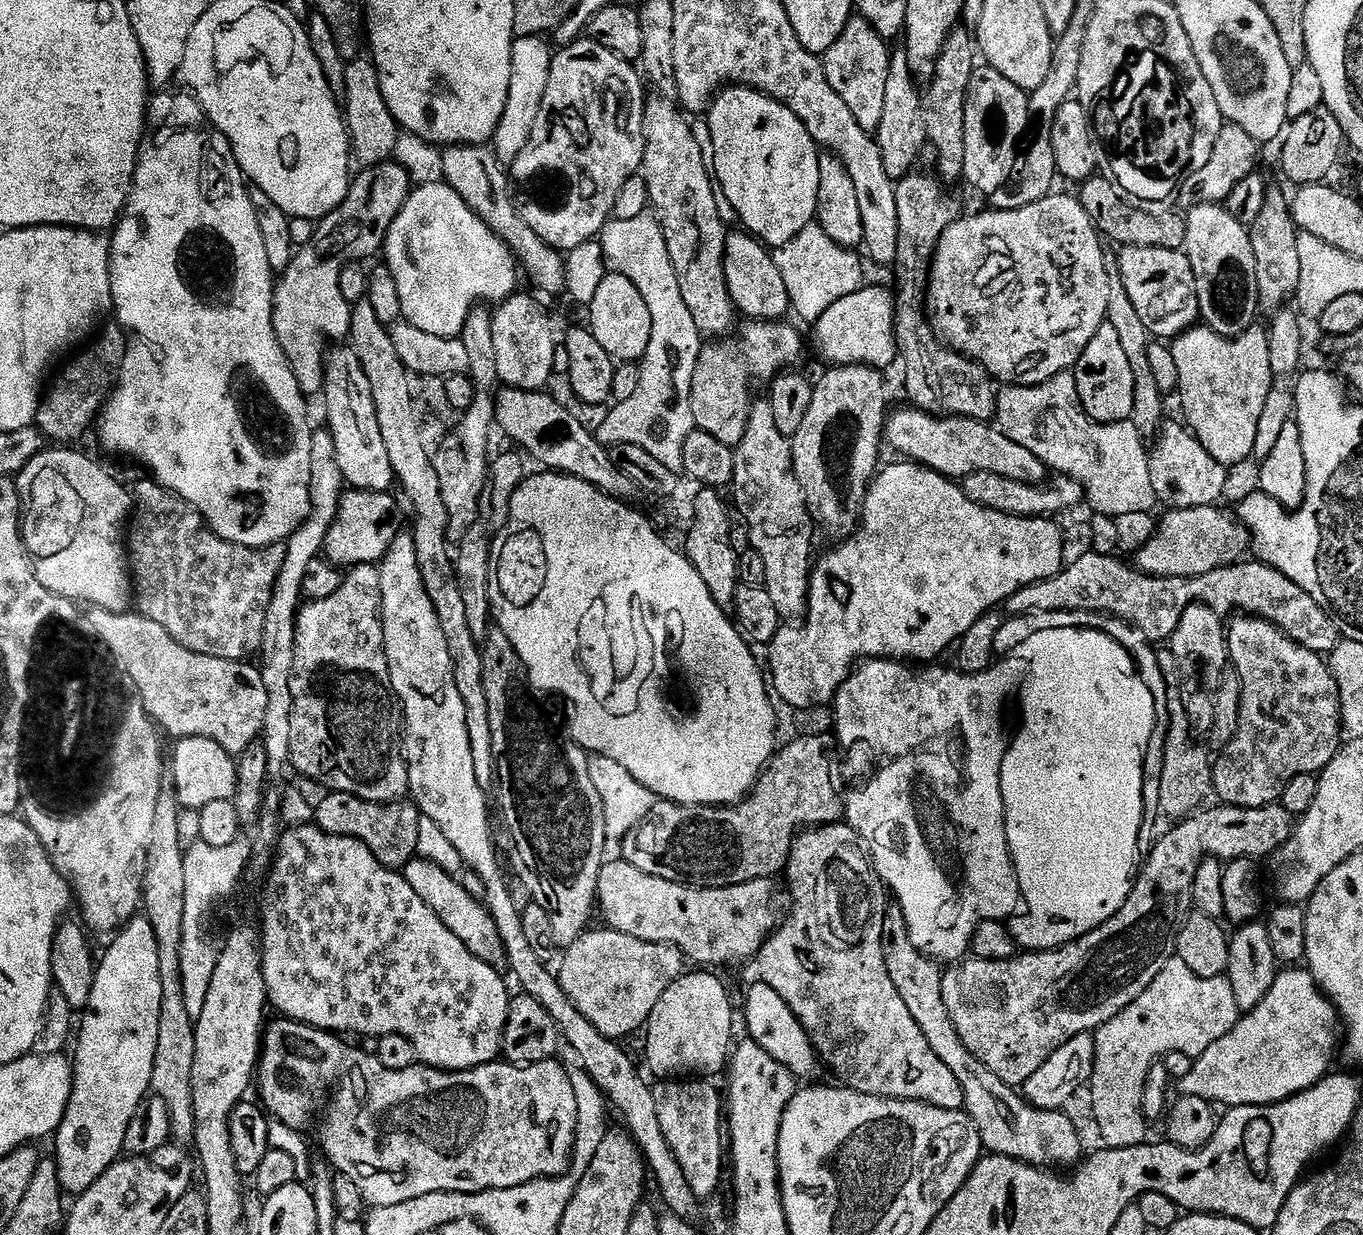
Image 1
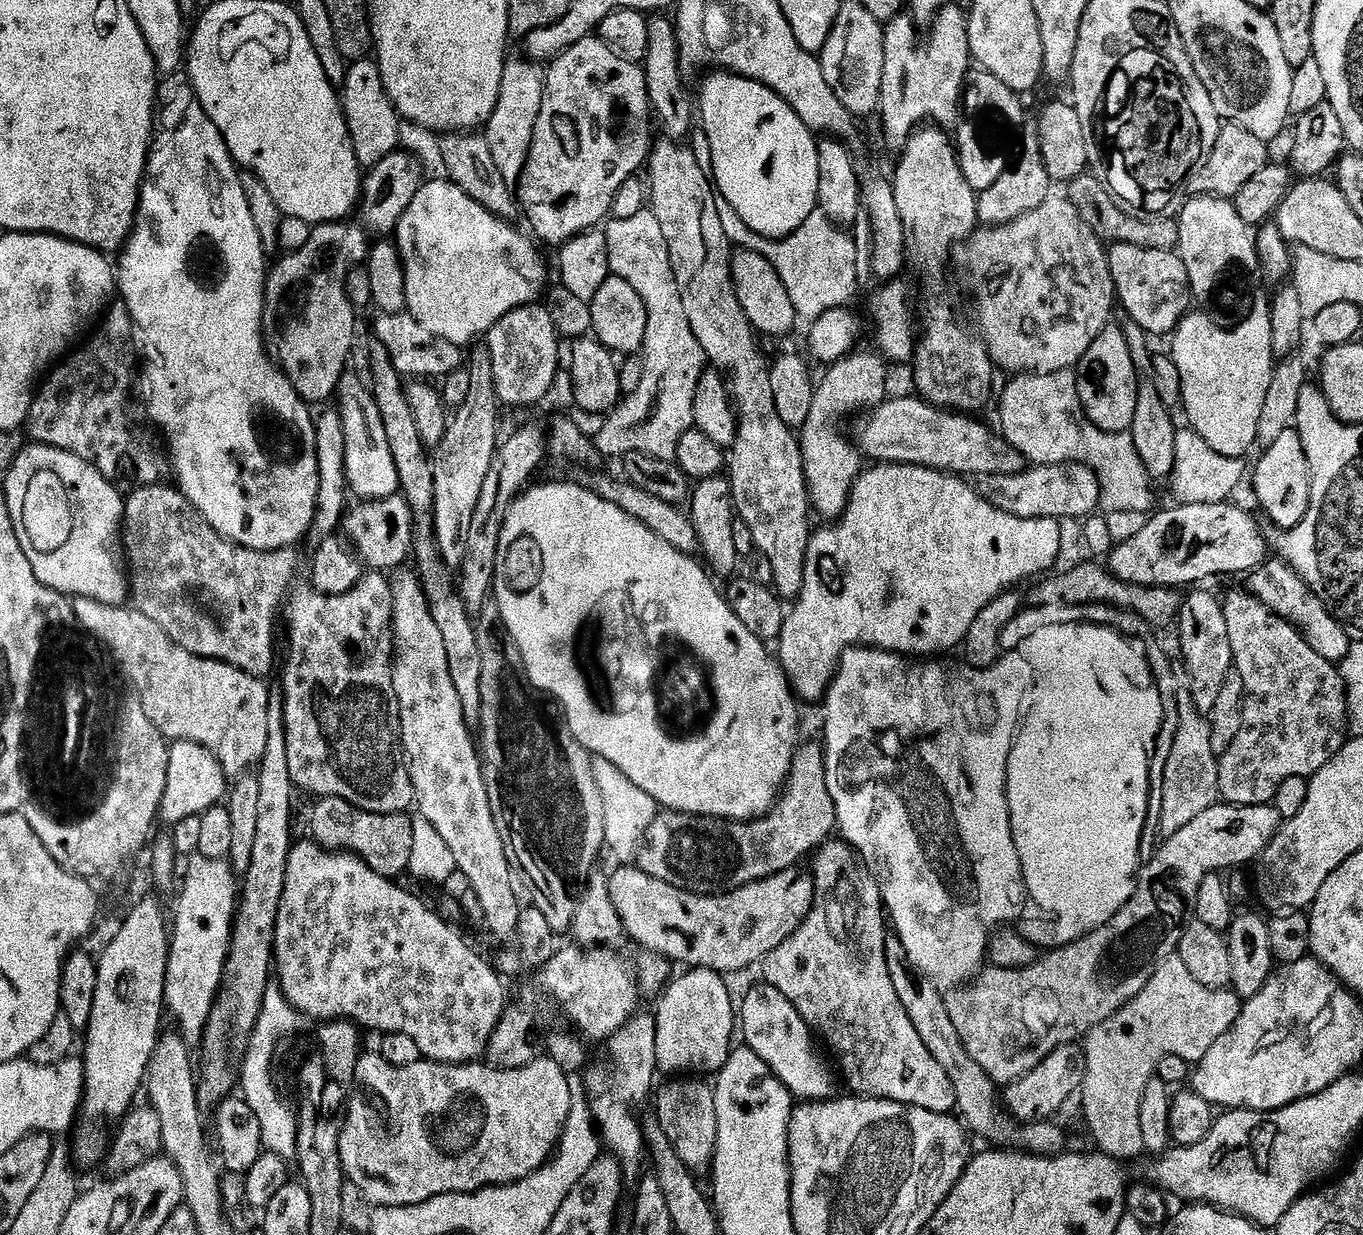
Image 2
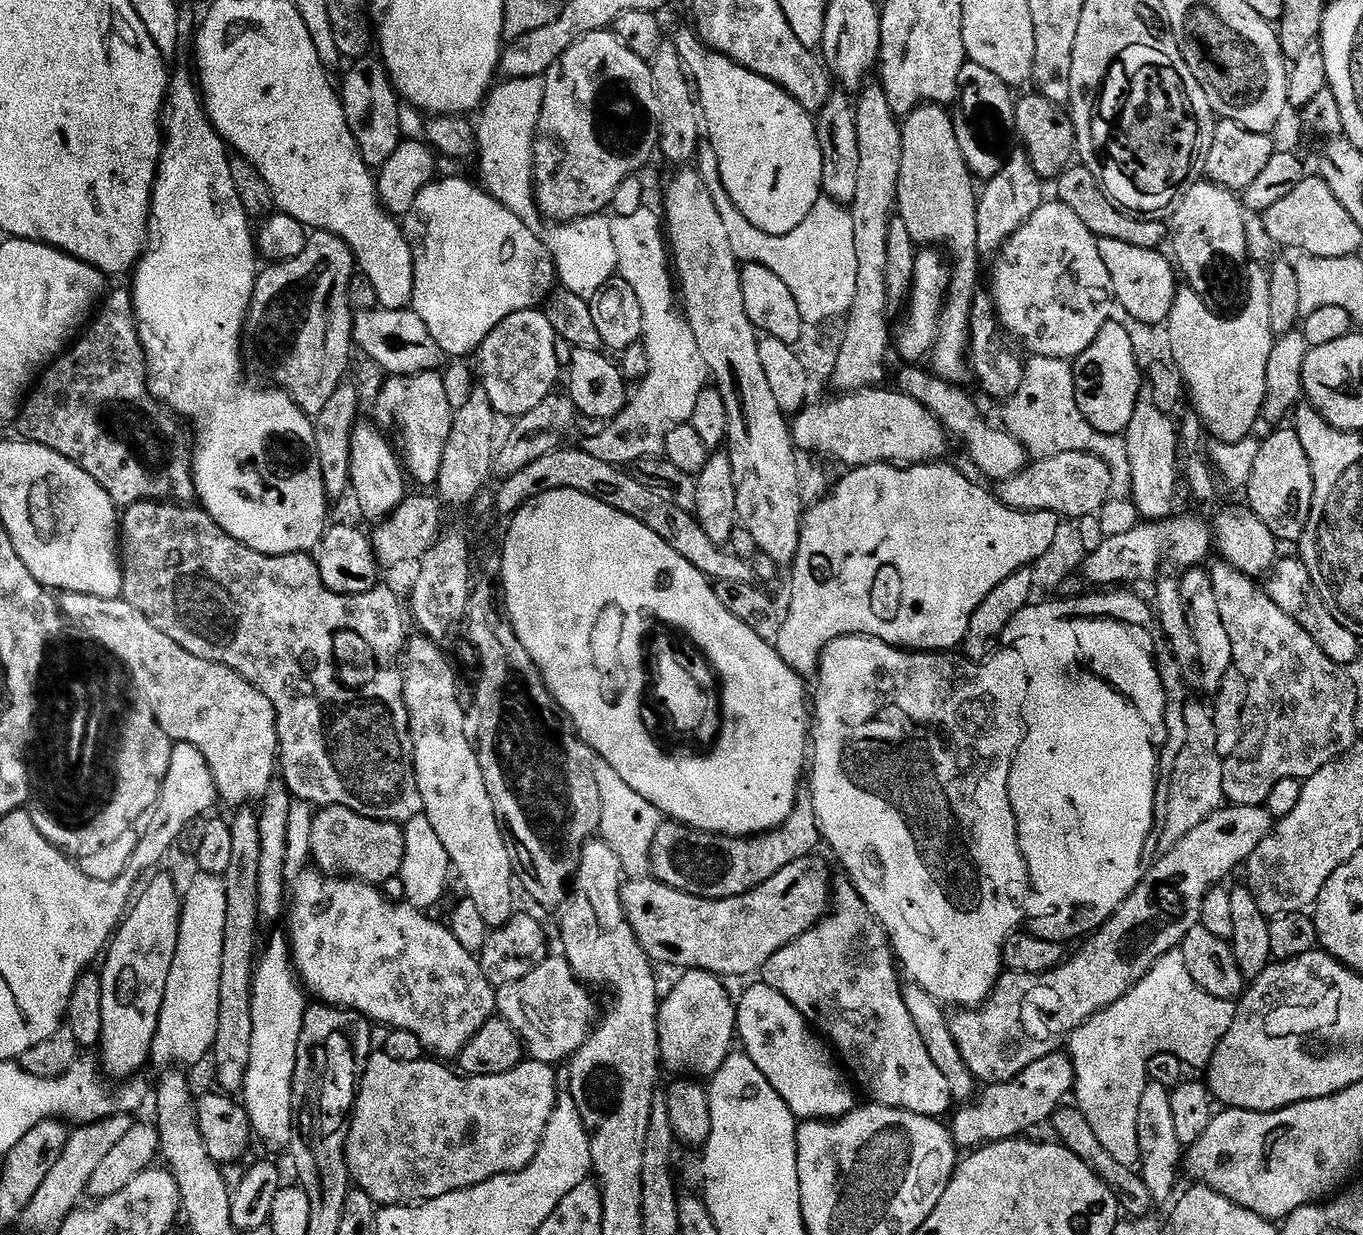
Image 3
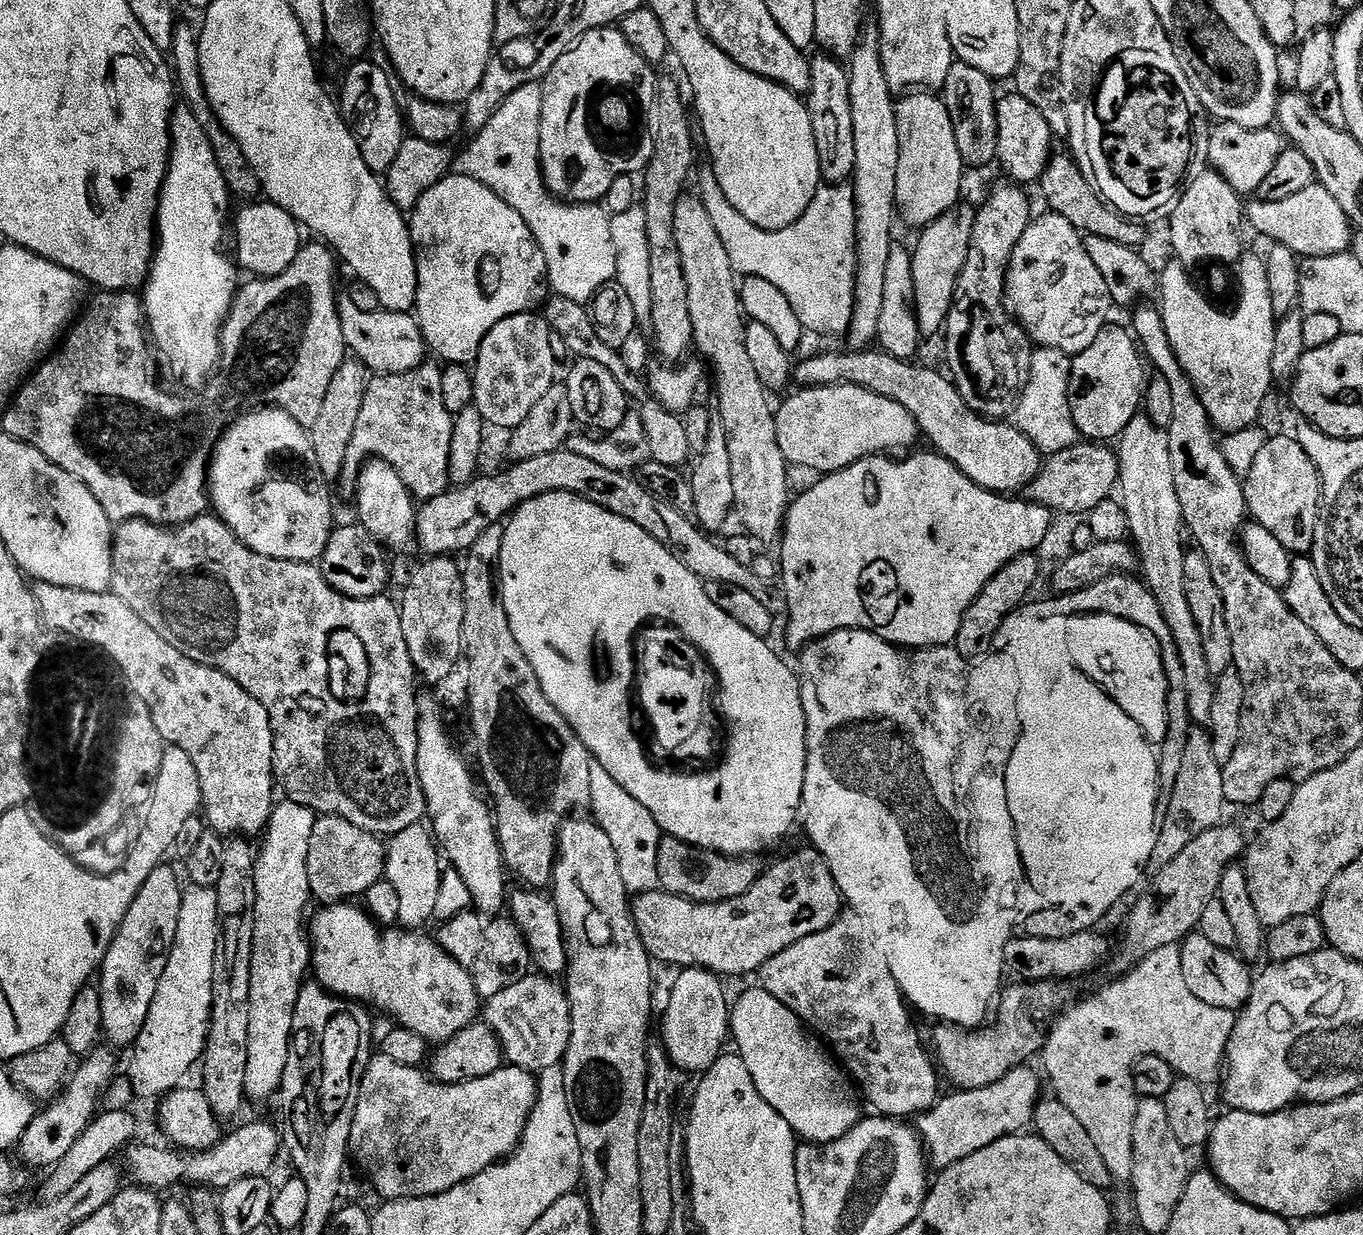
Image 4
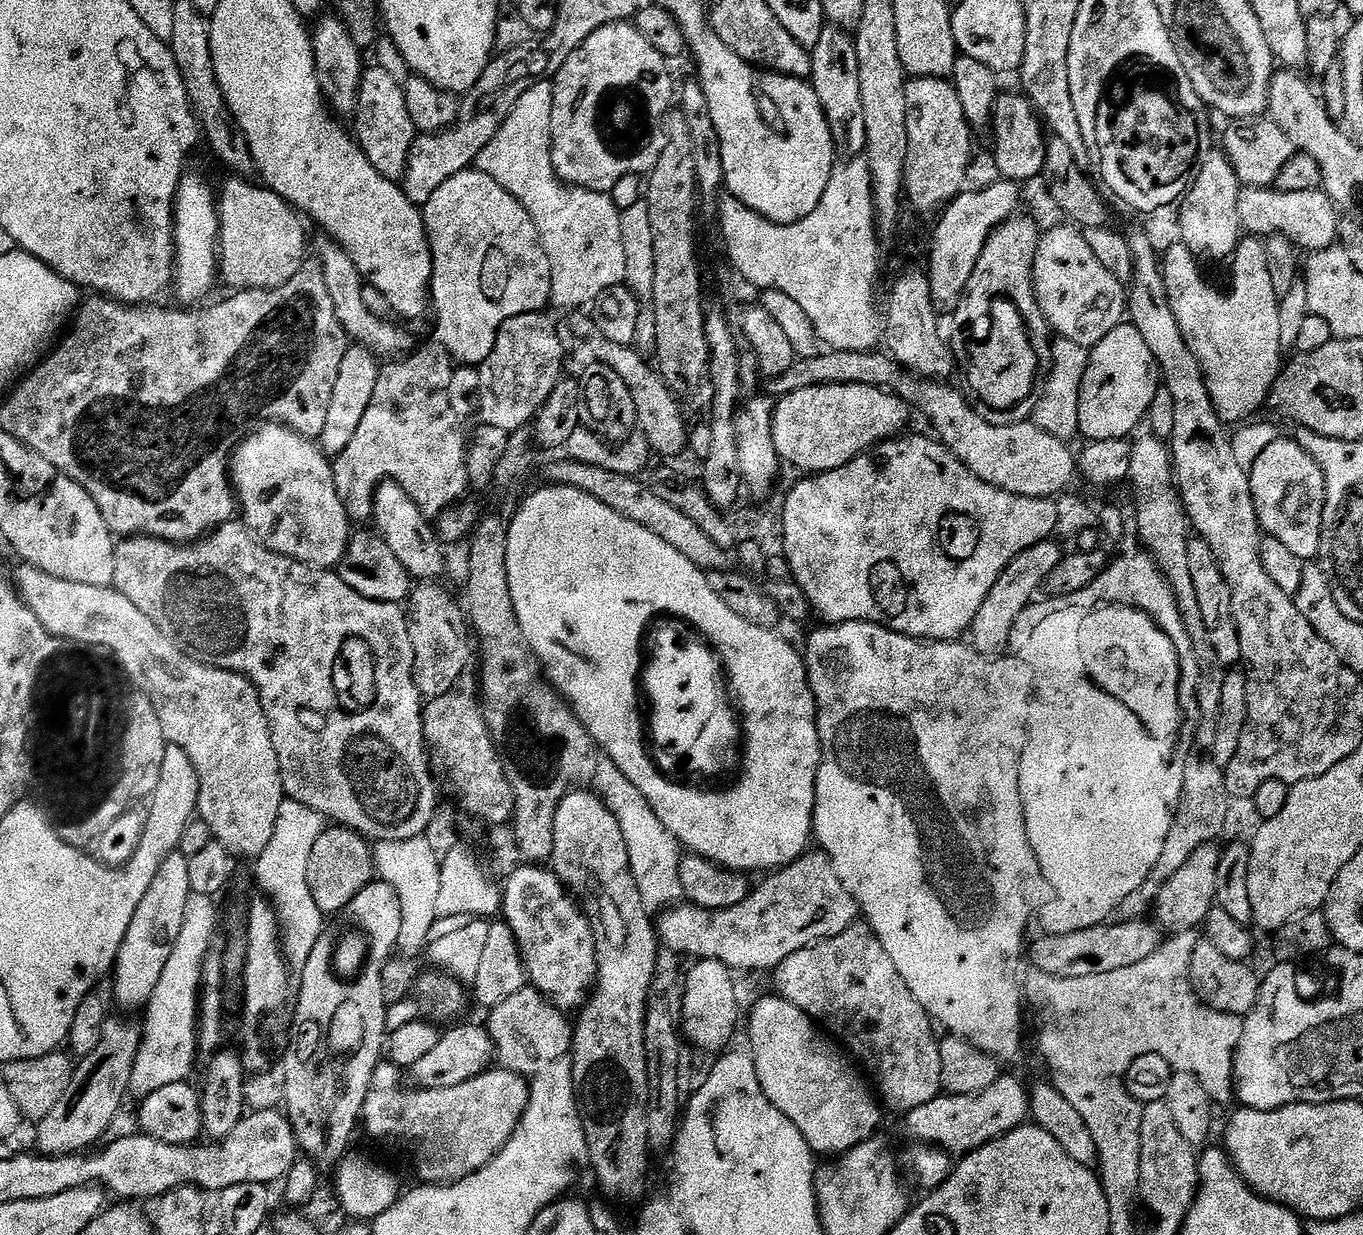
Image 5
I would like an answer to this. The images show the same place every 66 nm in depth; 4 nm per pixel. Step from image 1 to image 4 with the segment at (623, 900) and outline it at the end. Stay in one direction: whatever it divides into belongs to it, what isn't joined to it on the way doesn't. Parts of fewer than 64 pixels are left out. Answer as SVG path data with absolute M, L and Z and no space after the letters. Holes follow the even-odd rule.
M805 846L801 852L792 852L785 860L778 861L772 869L769 867L754 882L753 888L741 897L706 904L687 900L685 896L675 896L667 890L642 892L635 897L632 914L653 961L677 964L680 970L707 968L721 978L729 978L744 976L747 972L759 973L764 964L774 958L774 954L782 954L782 950L794 946L794 942L802 942L802 938L810 938L810 934L829 928L842 915L844 907L844 897L840 895L840 887L826 858L818 849Z

